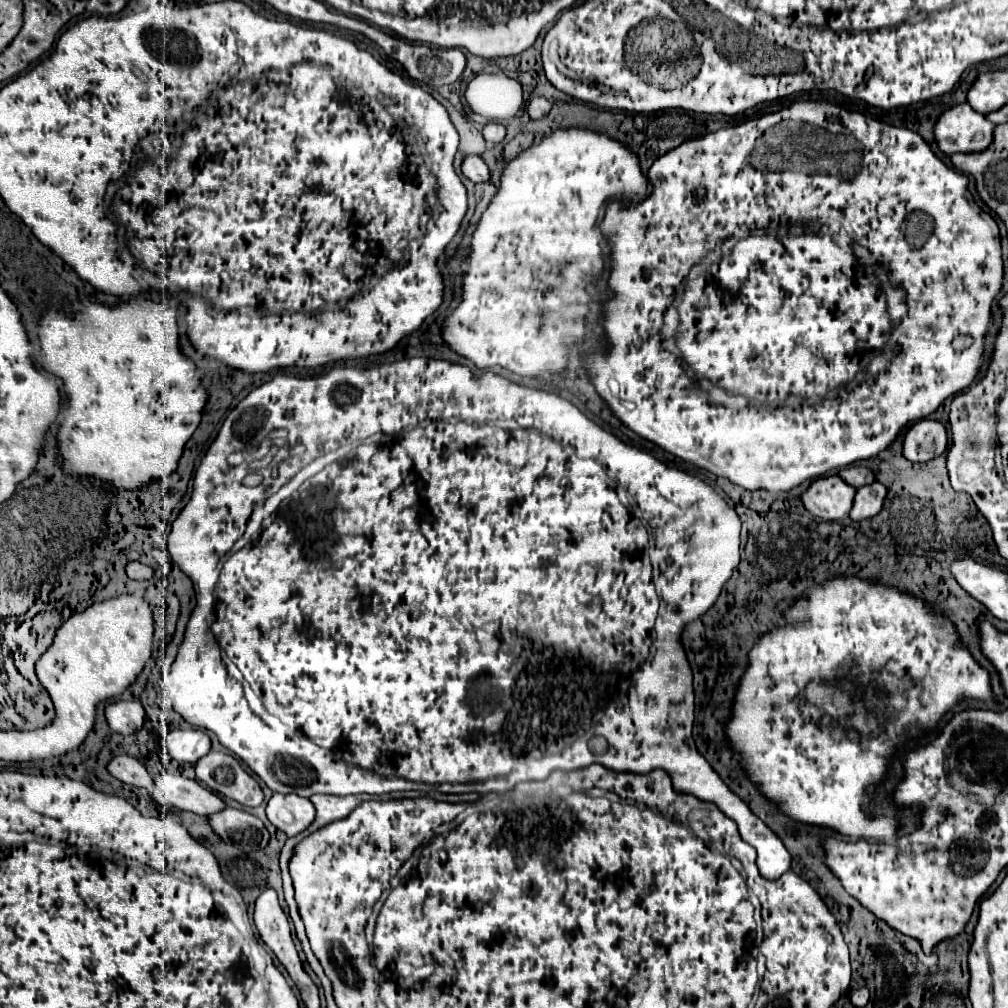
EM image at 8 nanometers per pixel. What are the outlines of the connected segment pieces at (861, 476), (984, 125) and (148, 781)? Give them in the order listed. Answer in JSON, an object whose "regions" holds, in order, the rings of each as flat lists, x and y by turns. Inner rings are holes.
{"regions":[[[846,467,846,469,842,469,838,475,840,475,848,485,852,485,852,487,856,487,856,489,876,481,874,473,872,473,868,467]],[[968,103,944,111,934,127,940,151,954,153,980,153,992,143,994,123,976,113]],[[120,755,120,757,114,757,110,763,108,763,108,771,128,783,128,785,134,785,134,787,146,787,146,789,152,789,152,775,146,771,146,767,134,759,134,757,128,757,128,755]]]}

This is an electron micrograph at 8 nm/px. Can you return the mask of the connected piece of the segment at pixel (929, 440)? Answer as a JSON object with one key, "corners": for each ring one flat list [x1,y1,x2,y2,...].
{"corners":[[916,421,904,437,904,457,912,463,926,463,940,457,948,447,948,431,940,421]]}

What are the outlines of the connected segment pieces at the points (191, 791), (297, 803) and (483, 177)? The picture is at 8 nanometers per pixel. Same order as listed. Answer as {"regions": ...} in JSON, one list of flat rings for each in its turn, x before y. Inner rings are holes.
{"regions":[[[156,775,152,795,164,807,178,807,182,811,192,811,206,817,226,809,226,803,216,793,182,775]],[[274,793,266,805,268,821,284,831,288,837,294,837,310,827,316,817,316,809,310,799,298,795,280,795]],[[470,155,462,163,462,173,472,181,472,183,486,183,490,179,490,169,478,155]]]}

